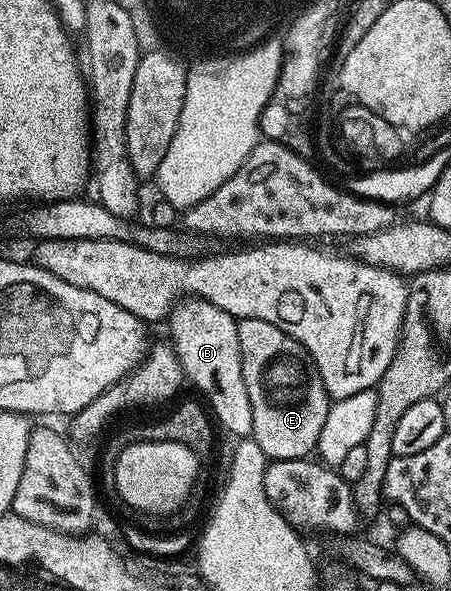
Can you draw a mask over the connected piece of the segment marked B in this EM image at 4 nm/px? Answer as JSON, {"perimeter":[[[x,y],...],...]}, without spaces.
{"perimeter":[[[196,297],[182,300],[169,312],[168,326],[170,326],[170,342],[178,354],[179,364],[183,368],[185,377],[190,384],[194,384],[205,394],[205,401],[213,417],[236,438],[251,435],[253,415],[250,409],[249,394],[246,392],[245,379],[242,378],[241,343],[238,342],[238,322],[236,318],[219,310],[213,303]]]}

